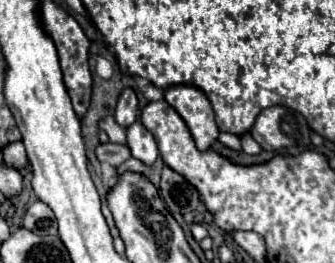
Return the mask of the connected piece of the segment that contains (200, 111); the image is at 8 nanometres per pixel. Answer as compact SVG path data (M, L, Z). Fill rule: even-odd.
M173 86L165 90L165 100L179 112L189 126L199 150L209 150L219 138L215 112L207 96L195 86Z

